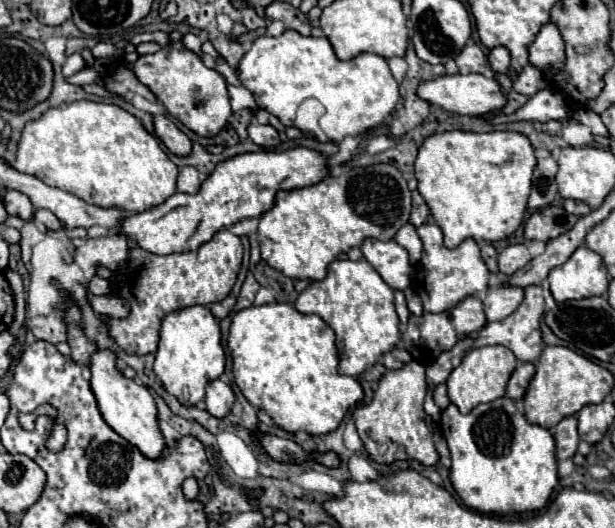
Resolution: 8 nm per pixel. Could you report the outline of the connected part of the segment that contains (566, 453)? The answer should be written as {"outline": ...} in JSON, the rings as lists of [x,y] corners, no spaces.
{"outline":[[[568,416],[560,420],[560,424],[554,428],[554,440],[556,440],[556,458],[566,460],[576,454],[578,448],[578,432],[576,432],[576,418]]]}

